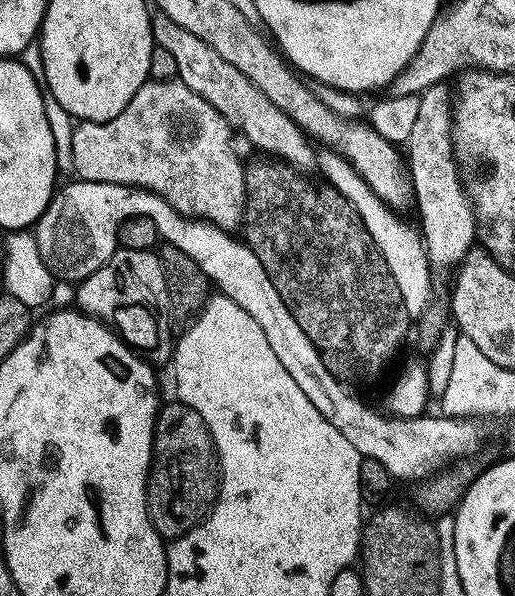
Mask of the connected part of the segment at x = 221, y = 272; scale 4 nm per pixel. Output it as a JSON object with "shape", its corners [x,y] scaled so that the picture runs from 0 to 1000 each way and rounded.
{"shape":[[[136,302],[144,304],[132,305],[122,317],[118,312],[99,331],[93,347],[78,361],[74,376],[62,384],[70,414],[78,414],[78,435],[85,435],[93,455],[113,471],[150,475],[161,471],[171,461],[179,461],[194,448],[202,448],[202,441],[210,441],[223,418],[231,416],[229,389],[237,374],[258,364],[285,364],[295,367],[295,374],[303,374],[309,399],[320,409],[350,414],[350,421],[373,428],[373,435],[388,441],[388,455],[404,461],[410,480],[429,497],[450,502],[458,515],[474,515],[474,522],[482,522],[482,529],[489,529],[489,535],[505,542],[513,562],[520,567],[520,577],[536,594],[536,602],[544,602],[551,622],[559,622],[559,629],[575,636],[583,656],[590,656],[590,663],[606,669],[606,683],[614,683],[614,690],[621,690],[621,696],[629,696],[629,703],[637,703],[637,710],[645,710],[645,716],[652,716],[652,723],[660,723],[660,730],[668,730],[668,737],[676,737],[683,750],[691,750],[699,765],[730,770],[730,777],[746,777],[746,784],[753,784],[759,802],[773,805],[775,800],[781,807],[810,810],[852,792],[860,784],[872,782],[866,780],[872,773],[913,767],[934,750],[936,727],[928,721],[930,708],[926,705],[864,696],[792,701],[748,696],[750,700],[740,700],[730,688],[717,686],[699,668],[685,666],[672,654],[678,651],[658,634],[643,629],[637,616],[629,616],[629,602],[614,589],[606,569],[598,569],[598,562],[583,555],[583,542],[567,535],[567,522],[559,522],[551,502],[544,502],[544,488],[528,482],[528,468],[520,468],[520,455],[513,455],[505,435],[497,435],[497,428],[476,403],[462,399],[460,404],[454,394],[437,384],[419,381],[408,371],[386,371],[381,364],[355,364],[317,331],[289,324],[285,317],[264,317],[256,310],[227,310],[216,304]]]}

